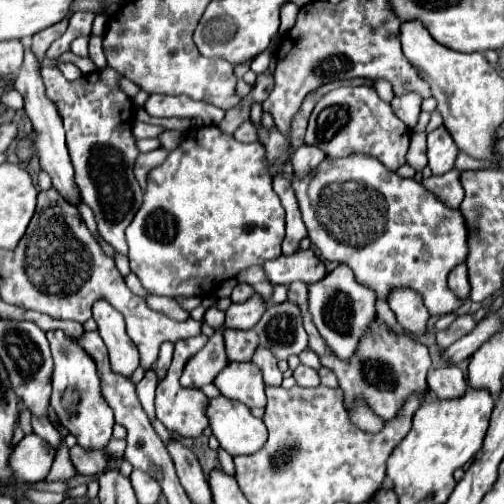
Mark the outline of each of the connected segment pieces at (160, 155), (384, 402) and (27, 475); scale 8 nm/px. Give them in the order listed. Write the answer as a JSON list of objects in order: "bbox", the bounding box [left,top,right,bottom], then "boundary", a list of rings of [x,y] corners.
[{"bbox":[136,149,168,189],"boundary":[[[156,149],[156,151],[150,151],[150,153],[140,153],[140,157],[136,161],[136,179],[138,179],[138,183],[140,183],[142,189],[146,187],[148,173],[154,167],[162,165],[166,161],[166,157],[168,157],[168,151],[166,149]]]},{"bbox":[288,281,430,419],"boundary":[[[296,281],[292,285],[288,285],[290,293],[288,299],[298,303],[302,313],[304,313],[304,329],[310,335],[310,349],[316,351],[320,355],[320,363],[328,369],[332,369],[340,381],[340,387],[344,391],[344,403],[348,405],[354,397],[364,397],[368,401],[368,407],[380,415],[382,419],[394,419],[398,415],[398,411],[402,409],[402,405],[406,403],[408,395],[420,393],[420,395],[428,395],[428,385],[426,385],[426,373],[430,369],[430,355],[428,349],[414,341],[412,337],[408,337],[406,333],[390,333],[386,327],[380,325],[380,321],[372,323],[372,329],[368,331],[370,337],[366,337],[360,343],[360,349],[356,353],[356,357],[352,361],[336,361],[336,357],[332,357],[332,353],[328,353],[328,349],[324,349],[324,341],[320,341],[320,335],[316,333],[316,327],[310,321],[310,313],[308,313],[308,291],[306,285]]]},{"bbox":[8,433,54,483],"boundary":[[[32,433],[26,435],[12,449],[8,463],[16,479],[34,483],[34,481],[42,481],[48,475],[52,461],[54,461],[52,449],[48,449],[48,445],[44,445],[42,439]]]}]

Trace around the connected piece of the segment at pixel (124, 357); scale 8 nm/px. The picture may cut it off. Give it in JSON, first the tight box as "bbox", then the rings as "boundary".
{"bbox":[92,299,138,377],"boundary":[[[104,299],[94,303],[92,315],[94,321],[98,323],[100,337],[108,347],[112,371],[130,377],[132,371],[138,367],[138,349],[126,335],[124,317]]]}

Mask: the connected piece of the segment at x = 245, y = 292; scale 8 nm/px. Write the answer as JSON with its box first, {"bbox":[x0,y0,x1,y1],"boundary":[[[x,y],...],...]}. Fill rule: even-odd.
{"bbox":[230,283,254,303],"boundary":[[[238,283],[238,285],[234,287],[230,299],[232,299],[234,303],[242,303],[242,301],[246,301],[246,299],[252,297],[252,295],[254,295],[254,289],[252,289],[248,283]]]}

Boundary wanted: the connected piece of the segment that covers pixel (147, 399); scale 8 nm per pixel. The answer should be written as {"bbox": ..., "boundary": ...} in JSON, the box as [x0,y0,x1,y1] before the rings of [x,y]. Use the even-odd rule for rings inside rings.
{"bbox":[136,369,156,423],"boundary":[[[150,369],[144,373],[144,379],[136,385],[136,395],[142,403],[142,407],[146,409],[146,415],[150,419],[150,423],[154,423],[154,389],[156,389],[156,371]]]}

